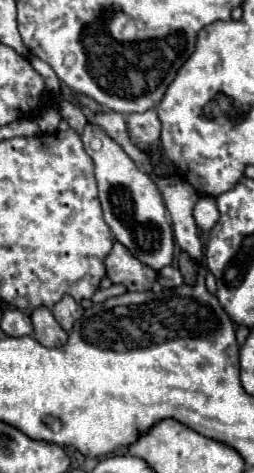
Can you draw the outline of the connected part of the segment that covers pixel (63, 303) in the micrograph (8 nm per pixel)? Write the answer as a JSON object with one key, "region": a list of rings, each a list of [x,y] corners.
{"region":[[[64,296],[60,302],[56,302],[56,304],[52,306],[52,314],[54,314],[56,322],[58,322],[66,332],[70,332],[72,326],[74,326],[74,322],[80,320],[80,316],[82,316],[82,306],[76,304],[72,296]]]}

